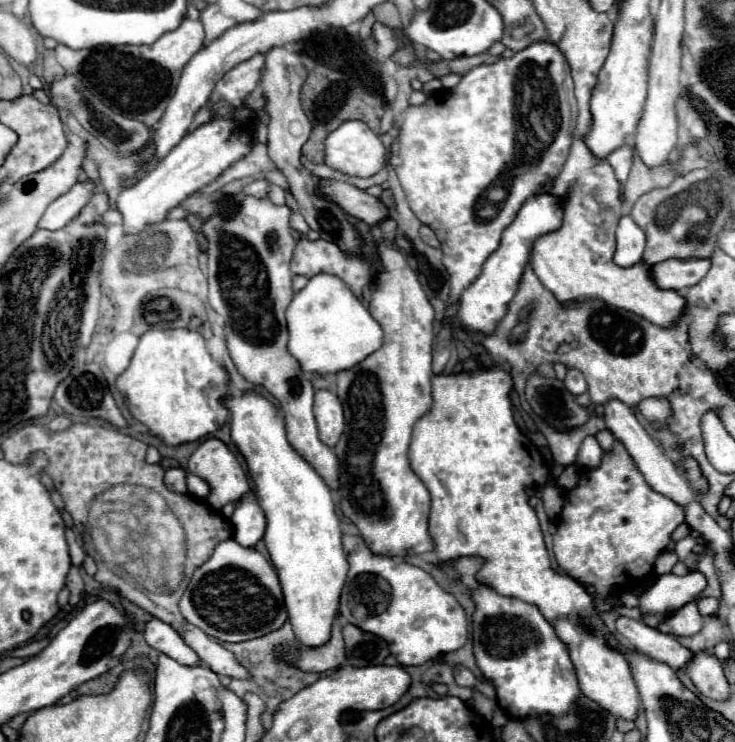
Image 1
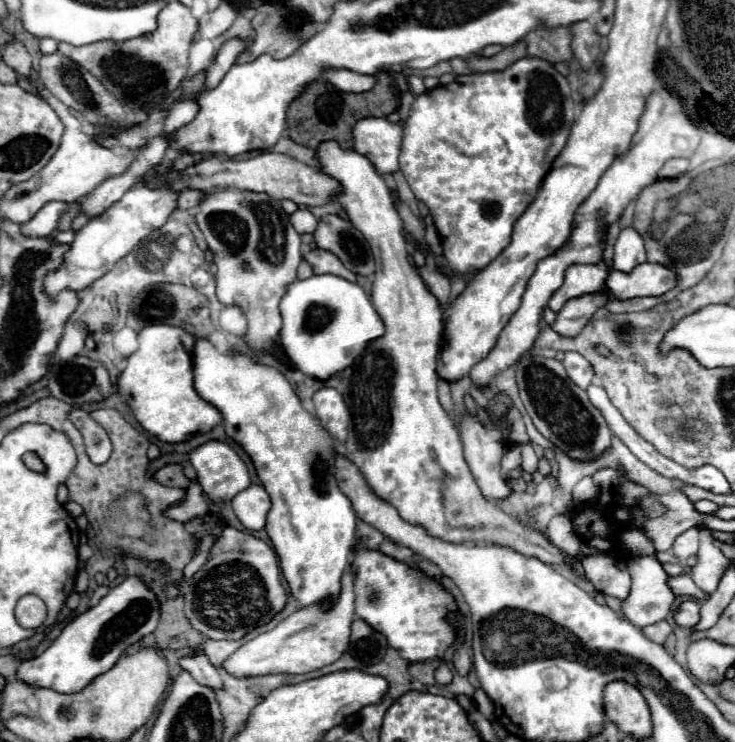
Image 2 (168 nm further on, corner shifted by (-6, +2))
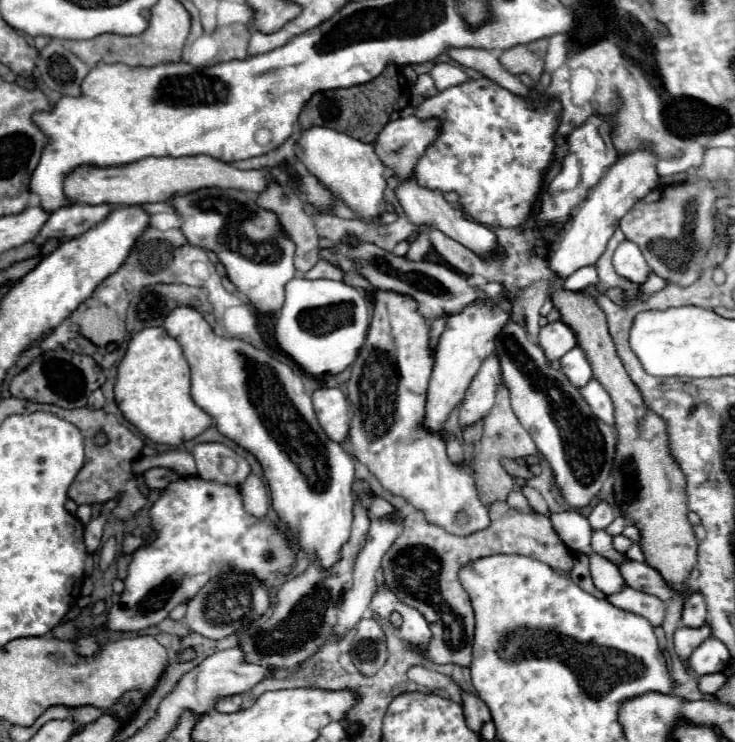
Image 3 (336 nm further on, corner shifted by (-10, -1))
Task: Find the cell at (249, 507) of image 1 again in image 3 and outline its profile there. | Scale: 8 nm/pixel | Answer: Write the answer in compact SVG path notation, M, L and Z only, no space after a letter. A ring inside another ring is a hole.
M249 475L239 489L241 489L243 505L247 513L251 513L253 517L265 519L269 511L269 493L267 493L266 484L257 475Z

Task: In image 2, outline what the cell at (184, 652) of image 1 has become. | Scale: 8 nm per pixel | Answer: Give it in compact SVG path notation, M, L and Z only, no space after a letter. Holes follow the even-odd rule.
M205 654L185 656L179 662L201 686L207 686L211 690L221 690L223 688L223 680L221 680L217 668L209 662L209 658Z

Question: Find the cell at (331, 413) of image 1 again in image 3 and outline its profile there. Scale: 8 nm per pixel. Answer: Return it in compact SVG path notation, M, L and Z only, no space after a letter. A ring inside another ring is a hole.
M321 387L313 393L313 405L317 419L327 433L337 443L343 443L349 433L349 413L347 413L347 397L341 389Z

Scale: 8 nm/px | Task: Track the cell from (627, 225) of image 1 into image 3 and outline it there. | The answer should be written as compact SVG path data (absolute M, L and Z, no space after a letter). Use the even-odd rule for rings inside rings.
M625 239L617 247L617 251L613 255L613 265L615 265L615 271L621 277L629 279L631 283L643 283L647 279L647 275L651 273L651 269L647 265L647 261L645 261L639 245L635 245L629 239Z

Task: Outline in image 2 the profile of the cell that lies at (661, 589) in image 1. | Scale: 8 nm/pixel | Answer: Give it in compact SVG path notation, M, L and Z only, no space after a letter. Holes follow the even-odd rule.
M655 554L651 556L637 556L637 558L631 558L629 564L629 574L631 574L631 590L629 590L629 596L623 600L621 604L621 612L623 616L643 628L643 626L649 626L649 624L655 624L659 620L665 620L665 616L669 614L669 608L675 600L675 594L671 594L669 586L667 586L667 572L661 568L661 564L657 562Z

